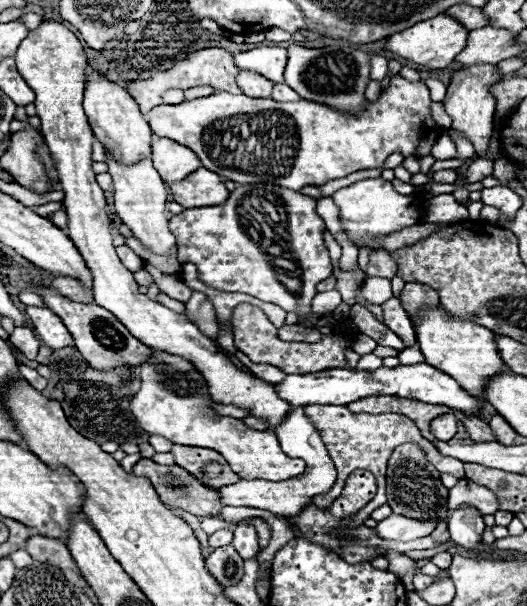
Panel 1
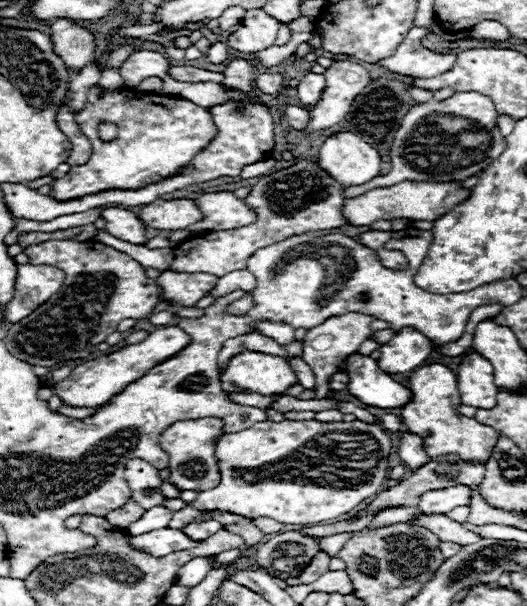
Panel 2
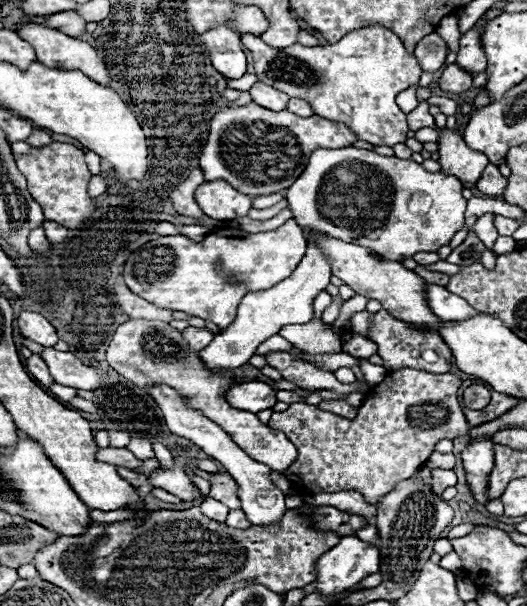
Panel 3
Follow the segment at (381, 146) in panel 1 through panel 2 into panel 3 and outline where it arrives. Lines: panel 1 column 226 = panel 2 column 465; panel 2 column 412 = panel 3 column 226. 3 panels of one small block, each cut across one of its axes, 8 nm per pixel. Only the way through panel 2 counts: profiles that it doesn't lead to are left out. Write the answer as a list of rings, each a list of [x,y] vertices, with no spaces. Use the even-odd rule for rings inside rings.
[[[258,104],[222,108],[210,120],[210,136],[200,154],[200,170],[206,180],[226,180],[238,192],[262,196],[282,192],[302,174],[316,148],[346,148],[358,136],[340,122],[320,116],[302,118],[288,110],[268,110]]]

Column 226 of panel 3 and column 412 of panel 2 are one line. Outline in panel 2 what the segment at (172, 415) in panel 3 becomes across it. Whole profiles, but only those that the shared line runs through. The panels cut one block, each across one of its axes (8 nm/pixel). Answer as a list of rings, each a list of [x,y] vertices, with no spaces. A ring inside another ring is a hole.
[[[402,432],[400,446],[398,446],[398,454],[400,454],[404,466],[410,468],[412,472],[416,472],[418,468],[422,468],[422,466],[430,460],[428,454],[426,454],[424,448],[422,448],[420,436],[410,434],[410,432]]]

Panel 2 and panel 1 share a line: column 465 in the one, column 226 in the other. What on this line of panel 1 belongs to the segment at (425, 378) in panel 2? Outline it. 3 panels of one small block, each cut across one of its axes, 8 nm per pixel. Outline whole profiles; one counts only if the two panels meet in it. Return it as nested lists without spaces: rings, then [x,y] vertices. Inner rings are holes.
[[[152,350],[152,356],[140,366],[140,376],[142,388],[134,394],[130,410],[146,432],[160,434],[174,444],[220,452],[242,480],[282,482],[306,470],[304,460],[290,458],[282,452],[274,432],[254,430],[238,418],[216,414],[212,410],[212,400],[204,376],[200,376],[200,372],[188,360],[168,352]]]

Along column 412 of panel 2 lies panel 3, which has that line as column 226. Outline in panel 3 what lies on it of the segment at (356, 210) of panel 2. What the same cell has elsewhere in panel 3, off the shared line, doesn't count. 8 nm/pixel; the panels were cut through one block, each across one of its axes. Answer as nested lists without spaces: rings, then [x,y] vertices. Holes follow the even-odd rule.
[[[212,180],[212,182],[202,182],[194,198],[202,212],[214,220],[236,220],[248,214],[250,210],[250,196],[240,194],[234,190],[228,182],[224,180]]]

